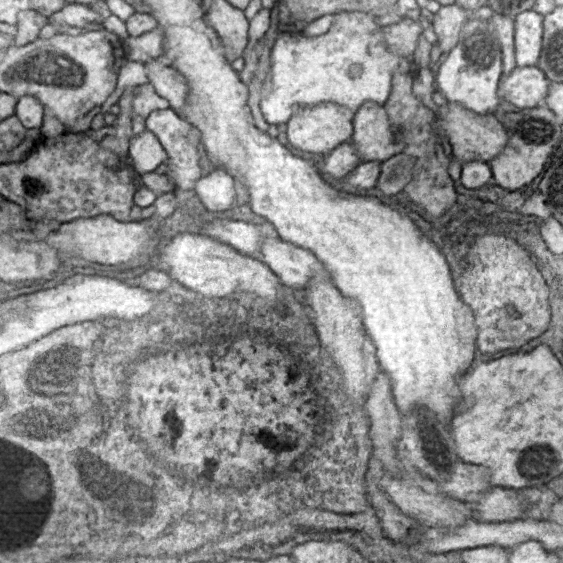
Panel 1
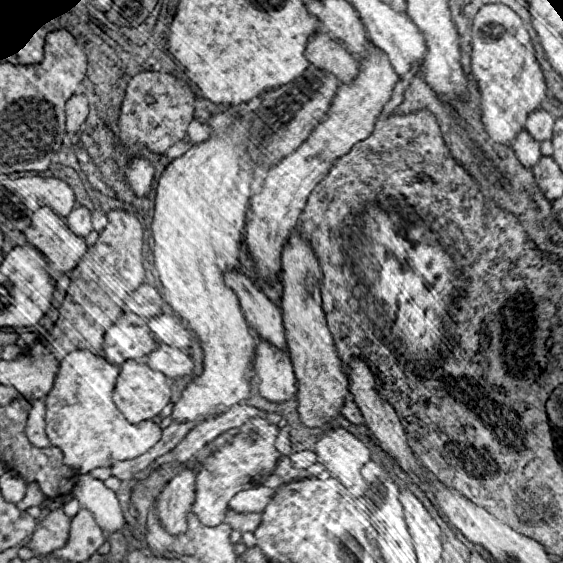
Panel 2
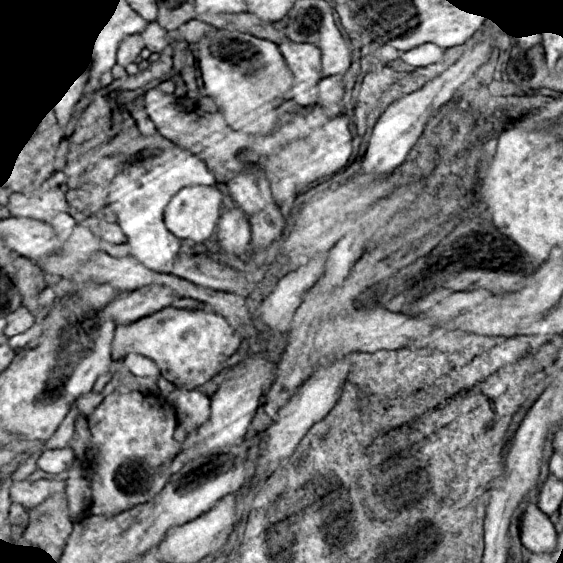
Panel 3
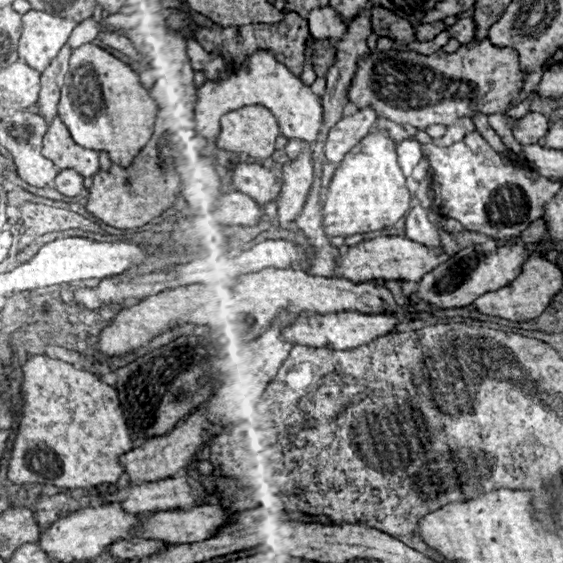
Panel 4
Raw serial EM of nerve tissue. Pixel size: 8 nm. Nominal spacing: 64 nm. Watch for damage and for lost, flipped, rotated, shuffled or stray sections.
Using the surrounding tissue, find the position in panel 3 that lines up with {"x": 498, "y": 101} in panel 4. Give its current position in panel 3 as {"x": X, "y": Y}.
{"x": 48, "y": 418}

